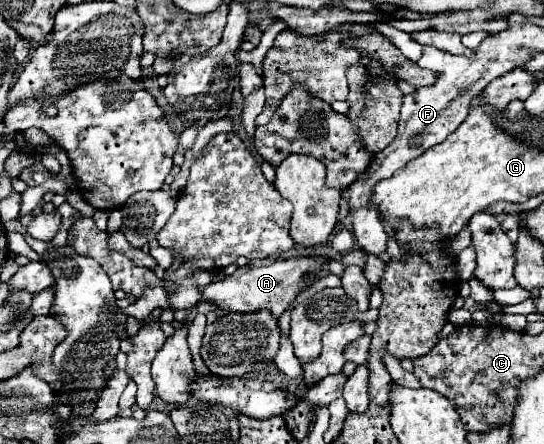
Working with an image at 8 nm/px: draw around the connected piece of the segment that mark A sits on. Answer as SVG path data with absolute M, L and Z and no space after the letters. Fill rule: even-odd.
M264 258L252 260L248 266L238 268L232 276L222 282L212 282L202 290L202 300L210 300L212 304L220 306L222 310L232 312L254 312L254 310L268 310L278 320L284 310L294 302L294 298L306 288L304 276L314 274L318 276L326 258Z

